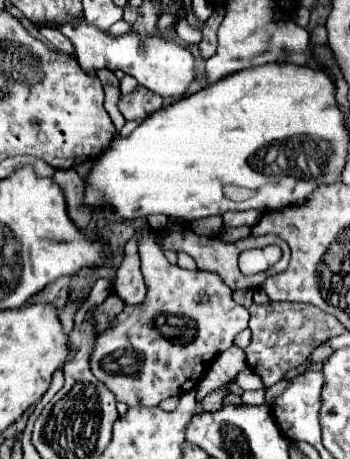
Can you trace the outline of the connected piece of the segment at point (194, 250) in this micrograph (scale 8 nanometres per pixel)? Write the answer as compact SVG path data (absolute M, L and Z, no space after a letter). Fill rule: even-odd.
M185 228L183 232L167 232L165 238L163 238L163 246L165 246L167 250L183 250L183 252L187 252L189 256L195 258L195 262L197 262L199 268L217 272L233 290L237 290L237 288L259 288L263 280L267 280L267 278L273 276L273 274L283 272L283 270L287 268L287 264L289 264L289 246L287 246L287 242L283 242L279 236L273 236L273 234L269 234L269 236L259 236L259 238L243 238L243 240L239 240L239 242L235 242L235 244L225 244L225 242L221 242L219 238L195 236L189 228ZM267 244L277 244L277 246L283 250L283 258L281 258L275 266L271 266L269 270L265 270L265 272L261 272L261 274L257 274L257 276L243 276L243 274L239 272L239 268L237 268L237 256L239 256L239 252L243 252L243 250L247 250L247 248L267 246Z

